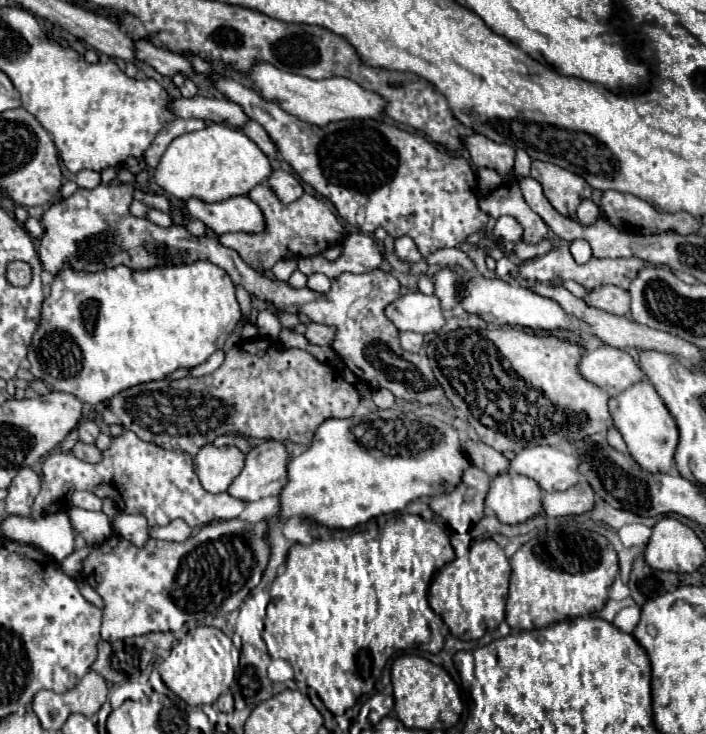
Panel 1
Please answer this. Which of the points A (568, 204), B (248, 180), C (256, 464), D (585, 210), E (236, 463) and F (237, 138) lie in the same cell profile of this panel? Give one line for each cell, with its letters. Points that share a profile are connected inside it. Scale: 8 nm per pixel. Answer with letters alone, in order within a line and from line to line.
A
B F
C
D
E

